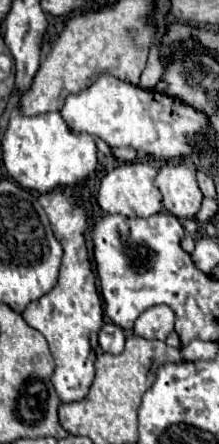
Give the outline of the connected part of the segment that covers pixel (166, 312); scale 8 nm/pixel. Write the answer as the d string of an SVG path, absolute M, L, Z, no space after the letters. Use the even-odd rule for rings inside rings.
M155 305L147 309L133 327L133 333L143 339L165 339L173 331L175 315L167 305Z

